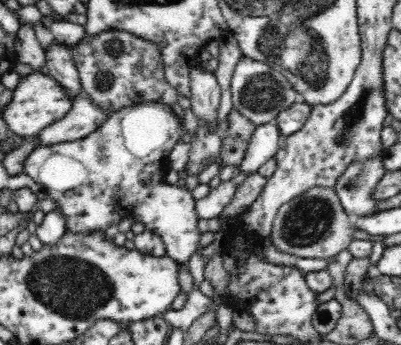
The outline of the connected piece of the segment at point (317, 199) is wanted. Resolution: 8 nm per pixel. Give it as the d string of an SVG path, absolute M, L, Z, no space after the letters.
M311 188L279 207L268 237L279 251L301 258L328 259L348 248L353 240L353 217L342 207L334 190Z

